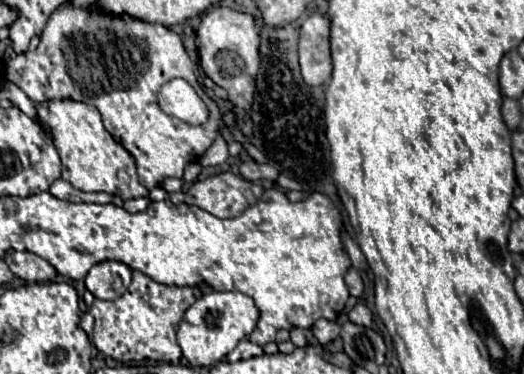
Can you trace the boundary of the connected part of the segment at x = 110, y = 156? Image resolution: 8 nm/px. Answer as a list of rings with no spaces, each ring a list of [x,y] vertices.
[[[46,101],[36,107],[38,123],[42,123],[54,141],[54,147],[62,159],[62,179],[72,183],[80,191],[104,191],[118,195],[124,201],[146,197],[148,189],[140,185],[136,175],[134,157],[104,129],[102,117],[96,107],[78,101]]]

